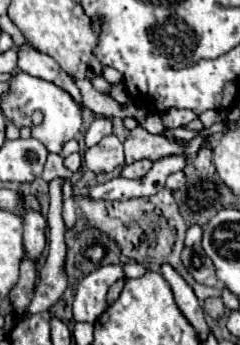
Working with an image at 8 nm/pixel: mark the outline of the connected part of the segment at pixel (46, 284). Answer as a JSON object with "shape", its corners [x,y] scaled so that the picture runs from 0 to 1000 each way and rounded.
{"shape":[[[229,516],[204,533],[204,562],[213,562],[213,603],[204,603],[204,742],[188,771],[171,777],[171,817],[154,829],[154,846],[129,870],[129,881],[104,893],[96,916],[129,916],[154,904],[188,904],[204,887],[221,887],[271,829],[279,829],[279,806],[271,806],[271,783],[263,783],[263,759],[271,759],[271,701],[263,701],[263,678],[271,678],[271,643],[254,632],[254,522],[263,516]]]}

